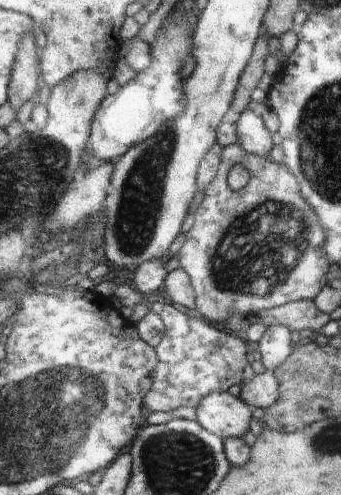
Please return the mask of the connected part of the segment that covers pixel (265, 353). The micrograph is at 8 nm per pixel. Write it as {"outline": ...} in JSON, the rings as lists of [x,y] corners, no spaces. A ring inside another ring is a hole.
{"outline":[[[271,325],[258,341],[258,351],[266,372],[271,374],[290,357],[296,344],[295,335],[283,325]]]}

